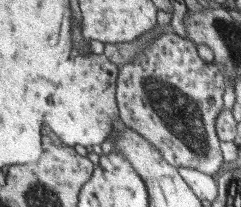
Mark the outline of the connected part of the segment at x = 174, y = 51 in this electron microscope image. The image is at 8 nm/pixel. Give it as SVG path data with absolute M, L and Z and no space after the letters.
M167 32L160 38L157 38L153 44L148 48L145 48L134 62L127 63L126 65L120 66L119 79L117 82L118 92L117 101L121 108L121 120L125 122L130 128L133 128L136 132L139 132L146 140L149 140L161 153L162 156L177 169L180 167L194 168L203 172L204 174L213 175L217 177L222 172L222 164L225 162L225 156L221 149L221 140L217 133L217 118L221 114L224 108L224 73L219 70L219 65L216 62L205 62L200 58L198 54L198 48L196 43L190 39L184 39L178 34L173 32Z

